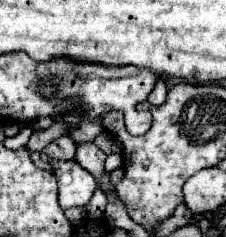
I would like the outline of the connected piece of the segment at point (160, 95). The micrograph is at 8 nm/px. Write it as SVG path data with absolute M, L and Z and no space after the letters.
M157 81L157 87L151 91L147 101L151 105L161 105L161 103L165 103L165 99L167 99L167 85L165 85L165 81Z

